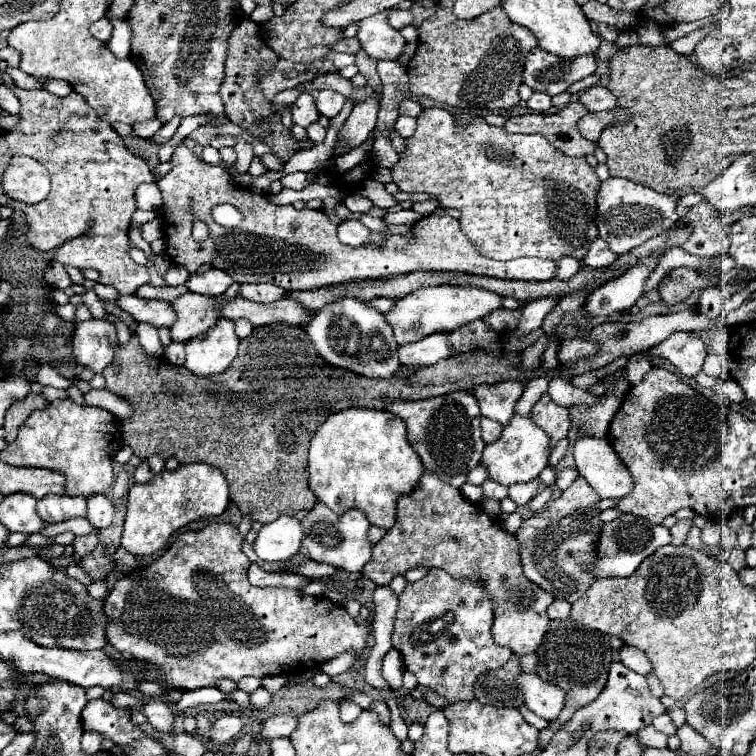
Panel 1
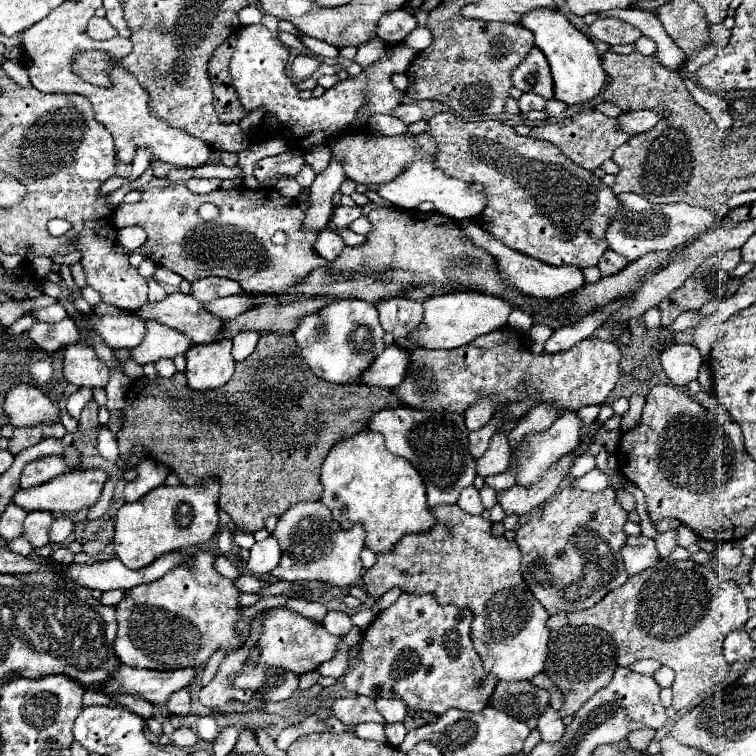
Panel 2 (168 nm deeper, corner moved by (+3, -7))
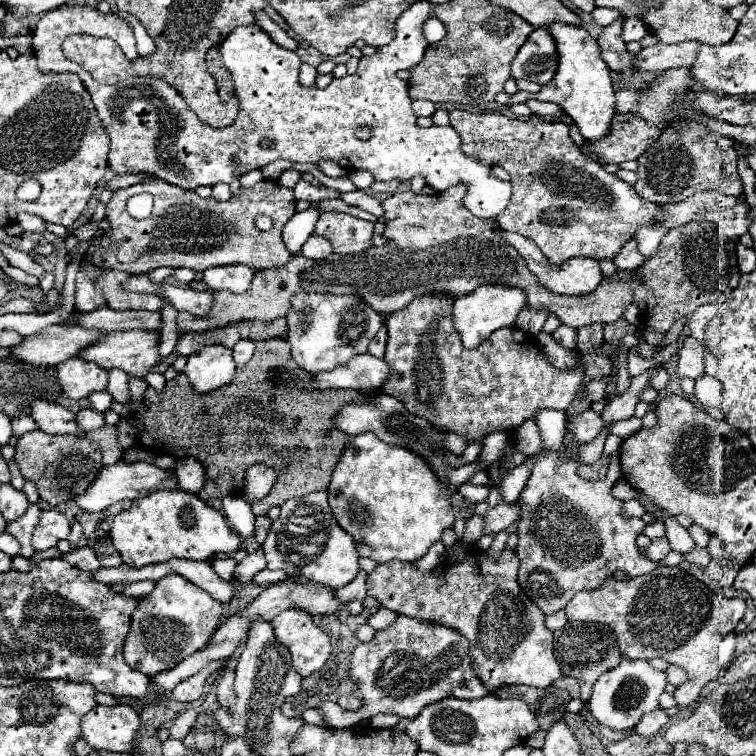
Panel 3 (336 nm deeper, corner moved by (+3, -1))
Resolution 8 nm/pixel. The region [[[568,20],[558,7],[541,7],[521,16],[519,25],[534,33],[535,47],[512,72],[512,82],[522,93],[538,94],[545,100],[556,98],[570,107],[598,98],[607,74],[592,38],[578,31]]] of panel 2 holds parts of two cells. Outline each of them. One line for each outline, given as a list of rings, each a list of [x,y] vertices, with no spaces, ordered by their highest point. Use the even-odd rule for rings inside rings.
[[[541,7],[525,12],[519,19],[519,25],[534,33],[535,47],[548,59],[554,82],[554,98],[570,107],[598,98],[605,87],[607,74],[592,38],[578,31],[568,20],[558,7]]]
[[[538,47],[532,48],[525,60],[512,72],[513,86],[522,93],[554,99],[554,82],[548,59]]]

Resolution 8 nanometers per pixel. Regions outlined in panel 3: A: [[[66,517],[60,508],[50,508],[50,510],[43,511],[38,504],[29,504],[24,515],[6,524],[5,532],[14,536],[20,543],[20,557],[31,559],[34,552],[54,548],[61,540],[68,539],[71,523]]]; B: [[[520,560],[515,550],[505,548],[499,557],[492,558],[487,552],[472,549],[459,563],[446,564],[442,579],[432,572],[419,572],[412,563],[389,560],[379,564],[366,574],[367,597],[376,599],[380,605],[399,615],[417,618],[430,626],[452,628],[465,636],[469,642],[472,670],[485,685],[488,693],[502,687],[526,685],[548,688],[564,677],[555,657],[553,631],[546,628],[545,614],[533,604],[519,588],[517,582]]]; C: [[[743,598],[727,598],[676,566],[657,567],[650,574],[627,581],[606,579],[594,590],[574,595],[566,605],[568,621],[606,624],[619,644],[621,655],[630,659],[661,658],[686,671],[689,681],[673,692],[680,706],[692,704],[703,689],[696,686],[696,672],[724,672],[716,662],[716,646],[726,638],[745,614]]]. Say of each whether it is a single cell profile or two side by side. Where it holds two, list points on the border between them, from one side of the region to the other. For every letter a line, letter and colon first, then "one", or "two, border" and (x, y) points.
A: two, border (42, 510), (37, 523), (33, 527), (30, 539), (34, 551)
B: one
C: one

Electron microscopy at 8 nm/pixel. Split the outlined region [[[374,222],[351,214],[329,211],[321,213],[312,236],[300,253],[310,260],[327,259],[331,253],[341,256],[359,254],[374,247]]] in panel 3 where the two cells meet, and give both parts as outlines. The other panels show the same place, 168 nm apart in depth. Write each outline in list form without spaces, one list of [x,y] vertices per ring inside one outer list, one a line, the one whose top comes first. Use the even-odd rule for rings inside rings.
[[[329,211],[321,213],[313,230],[332,244],[333,253],[341,256],[359,254],[374,247],[374,222],[351,214]]]
[[[312,233],[312,236],[302,245],[300,253],[302,253],[305,258],[320,261],[327,259],[329,255],[333,253],[333,249],[332,244],[330,244],[326,238]]]

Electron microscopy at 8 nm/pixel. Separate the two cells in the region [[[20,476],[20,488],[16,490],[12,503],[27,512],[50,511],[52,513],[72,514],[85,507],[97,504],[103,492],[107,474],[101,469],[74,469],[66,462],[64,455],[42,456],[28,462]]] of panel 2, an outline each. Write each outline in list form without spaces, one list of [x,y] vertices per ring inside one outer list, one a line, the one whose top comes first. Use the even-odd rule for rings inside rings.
[[[64,455],[42,456],[32,462],[28,462],[22,470],[20,476],[21,488],[34,487],[48,480],[53,480],[55,476],[61,476],[75,469],[66,462]]]
[[[75,469],[75,471],[55,476],[53,480],[48,480],[42,484],[37,484],[30,488],[18,488],[12,503],[24,508],[27,512],[32,511],[50,511],[52,513],[72,514],[85,507],[97,504],[98,498],[103,492],[107,474],[101,469]]]

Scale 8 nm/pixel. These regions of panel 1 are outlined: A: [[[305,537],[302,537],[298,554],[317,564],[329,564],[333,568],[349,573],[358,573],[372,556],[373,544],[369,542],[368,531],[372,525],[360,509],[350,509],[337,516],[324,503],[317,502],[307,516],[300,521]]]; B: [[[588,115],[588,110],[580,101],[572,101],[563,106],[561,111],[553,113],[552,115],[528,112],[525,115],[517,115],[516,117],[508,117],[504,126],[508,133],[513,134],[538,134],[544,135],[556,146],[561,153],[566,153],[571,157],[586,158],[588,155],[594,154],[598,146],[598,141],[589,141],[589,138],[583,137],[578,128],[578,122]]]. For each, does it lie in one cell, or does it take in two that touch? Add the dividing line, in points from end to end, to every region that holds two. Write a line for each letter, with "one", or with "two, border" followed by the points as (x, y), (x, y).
A: one
B: one

